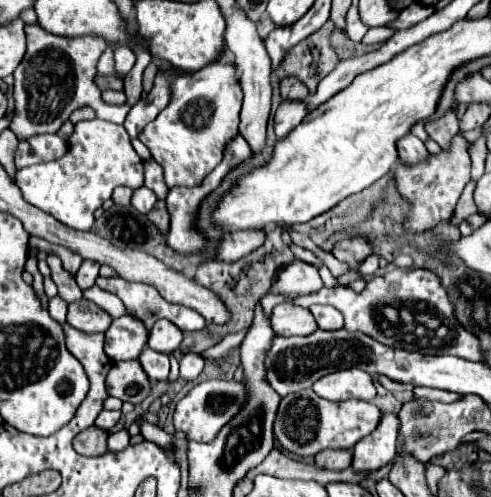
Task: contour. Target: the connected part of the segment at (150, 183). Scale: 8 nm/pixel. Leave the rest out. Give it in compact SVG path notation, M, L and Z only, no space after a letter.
M154 159L144 161L144 185L146 185L148 189L152 189L160 201L166 199L168 187L166 187L166 183L164 183L160 165L158 165Z

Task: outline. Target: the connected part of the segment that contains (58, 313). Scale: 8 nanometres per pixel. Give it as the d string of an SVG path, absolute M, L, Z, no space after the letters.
M58 295L54 299L50 299L50 305L48 305L48 313L52 315L54 321L58 321L60 325L66 323L66 309L68 309L68 303L62 301Z

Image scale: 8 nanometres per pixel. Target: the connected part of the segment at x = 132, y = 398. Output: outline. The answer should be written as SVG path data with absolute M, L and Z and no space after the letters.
M120 361L114 363L106 377L106 391L120 401L138 405L148 397L150 381L138 361Z

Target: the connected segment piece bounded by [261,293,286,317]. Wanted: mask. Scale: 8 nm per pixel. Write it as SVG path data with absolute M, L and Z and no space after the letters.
M266 294L262 299L261 299L261 306L263 308L263 311L265 315L268 317L271 316L272 309L277 305L282 302L284 302L286 299L282 297L281 295L273 295L273 294Z

